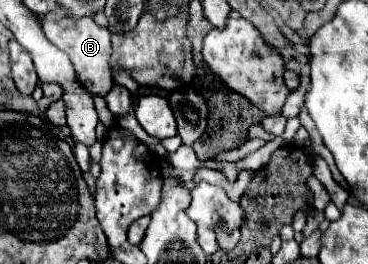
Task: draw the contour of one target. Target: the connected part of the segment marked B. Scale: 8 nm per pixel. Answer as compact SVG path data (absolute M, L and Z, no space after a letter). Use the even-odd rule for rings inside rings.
M61 18L55 22L43 20L43 32L49 42L53 42L57 48L69 54L79 80L87 86L87 90L95 96L105 96L111 86L113 86L113 76L111 76L111 32L107 28L101 28L95 24L93 18L81 18L81 20L71 20L71 18Z

